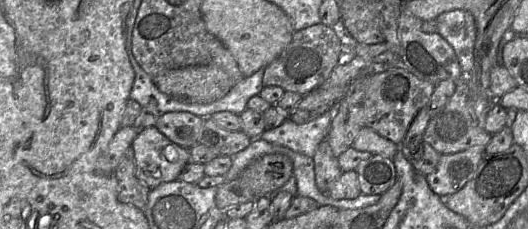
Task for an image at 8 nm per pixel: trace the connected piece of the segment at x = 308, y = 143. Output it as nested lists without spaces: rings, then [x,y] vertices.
[[[329,111],[303,124],[287,119],[280,126],[265,130],[259,138],[313,157],[318,145],[328,136],[332,117],[333,111]]]

